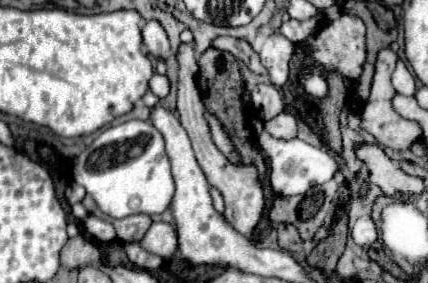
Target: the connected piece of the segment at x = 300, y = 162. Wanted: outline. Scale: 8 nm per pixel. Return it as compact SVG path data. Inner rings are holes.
M263 130L263 134L259 136L259 144L269 160L269 166L271 166L271 186L279 196L305 194L309 188L331 180L343 168L343 164L329 152L319 150L303 140L297 140L297 138L281 140L281 138L273 138L269 132Z

